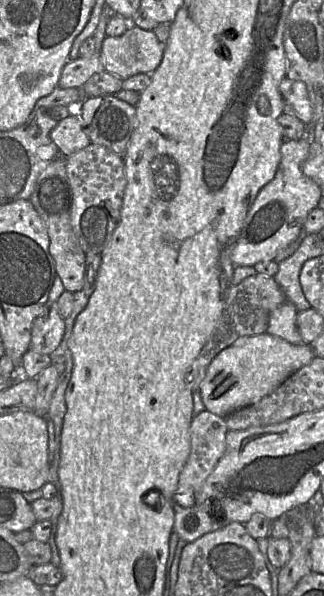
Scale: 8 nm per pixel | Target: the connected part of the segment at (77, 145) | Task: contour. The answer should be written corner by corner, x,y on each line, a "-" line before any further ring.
75,115
60,120
51,130
50,137
58,147
60,156
64,157
69,157
90,144
81,126
81,120

